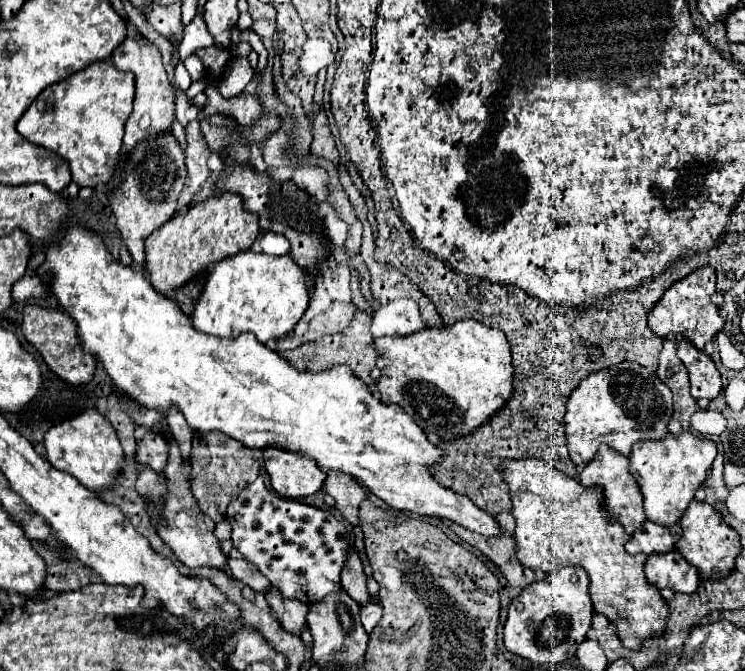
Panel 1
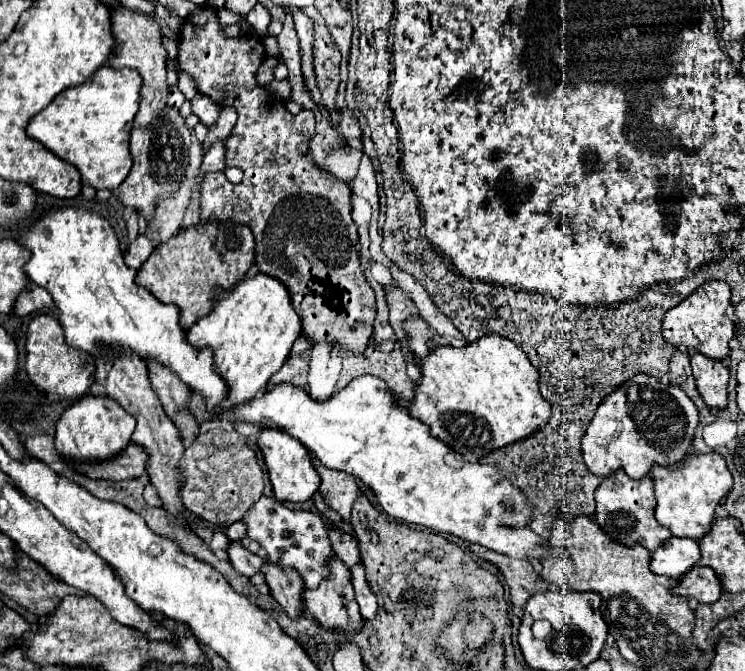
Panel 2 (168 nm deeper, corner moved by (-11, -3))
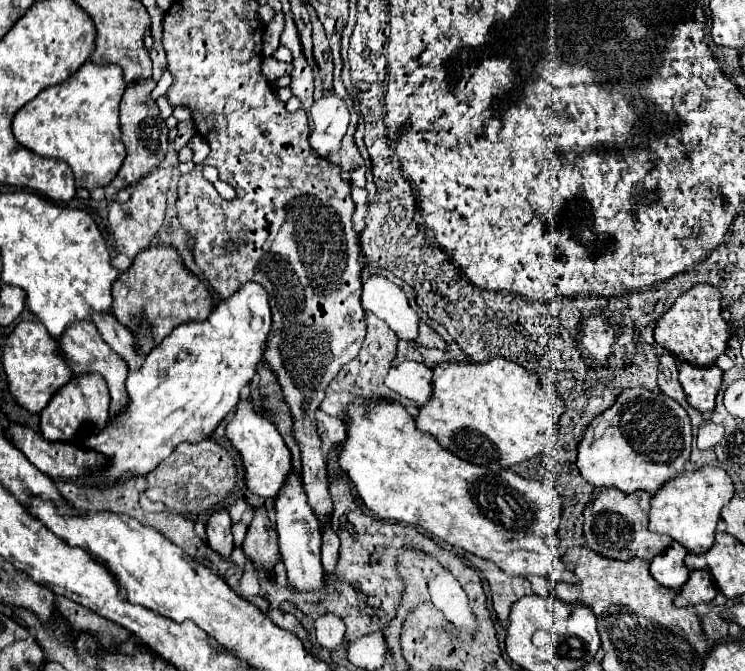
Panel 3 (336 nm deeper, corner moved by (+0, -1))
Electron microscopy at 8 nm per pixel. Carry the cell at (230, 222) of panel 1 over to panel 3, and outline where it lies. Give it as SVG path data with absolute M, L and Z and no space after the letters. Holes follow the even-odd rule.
M148 246L144 248L132 262L132 266L120 274L120 278L114 282L112 288L114 294L114 316L118 318L120 324L128 326L128 320L134 320L142 316L148 320L152 326L152 334L140 334L140 350L148 354L152 346L160 344L176 326L190 322L190 320L204 320L212 308L212 292L208 286L194 276L186 266L180 254L172 246ZM174 256L174 258L172 258ZM168 258L168 260L164 260ZM152 336L152 340L150 340Z

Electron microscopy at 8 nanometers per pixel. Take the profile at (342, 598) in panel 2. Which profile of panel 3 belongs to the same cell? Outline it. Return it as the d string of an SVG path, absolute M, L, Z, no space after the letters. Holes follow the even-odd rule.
M292 472L288 478L288 484L280 490L274 502L276 508L276 530L280 540L280 554L288 570L288 584L296 592L316 592L326 586L324 580L324 566L320 558L322 550L322 532L318 526L318 520L312 512L312 508L306 502L306 494L302 488L302 480Z

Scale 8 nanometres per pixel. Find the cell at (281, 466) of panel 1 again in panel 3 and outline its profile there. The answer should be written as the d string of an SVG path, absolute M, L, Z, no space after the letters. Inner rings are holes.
M242 400L238 404L236 416L228 424L226 436L234 444L234 448L242 454L242 462L244 462L244 468L246 468L248 490L258 494L258 496L262 496L262 498L276 498L278 492L282 490L282 486L286 484L286 478L292 472L290 450L286 448L284 438L280 436L276 426L272 422L268 422L266 418L258 416L252 410L250 400Z

